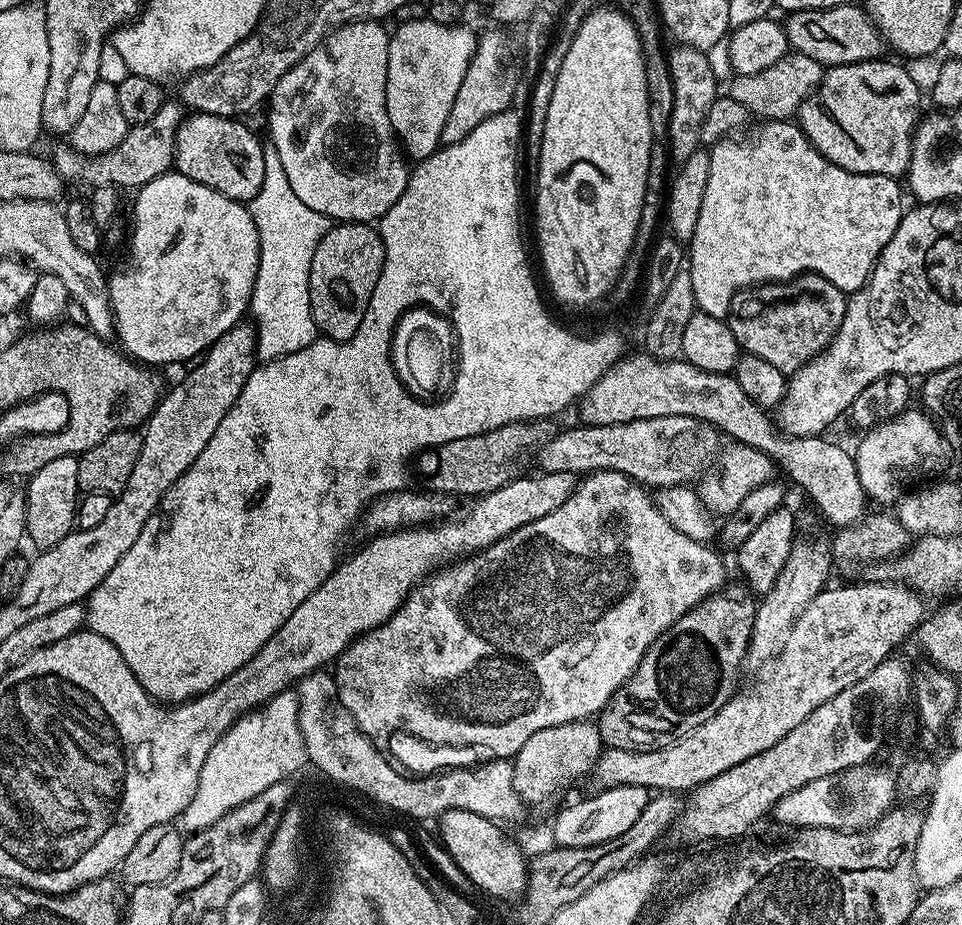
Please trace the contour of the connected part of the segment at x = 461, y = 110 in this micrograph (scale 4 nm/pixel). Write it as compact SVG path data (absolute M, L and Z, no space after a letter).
M480 32L476 41L474 58L470 58L470 66L466 68L466 78L462 78L462 87L454 98L454 106L450 106L450 115L446 117L446 126L442 126L441 145L457 144L474 130L474 126L482 126L486 118L499 112L509 111L513 107L512 99L516 96L516 72L512 69L512 48L508 45L508 36L504 32Z

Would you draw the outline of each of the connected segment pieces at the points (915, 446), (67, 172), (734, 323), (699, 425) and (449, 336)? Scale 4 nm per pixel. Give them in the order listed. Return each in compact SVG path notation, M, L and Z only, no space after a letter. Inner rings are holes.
M918 408L917 410L906 409L896 417L869 429L863 436L865 437L859 442L857 448L854 448L853 460L865 495L875 503L876 501L895 503L903 495L904 490L900 488L902 484L908 483L920 474L936 471L944 460L944 452L946 456L946 445L939 428L926 412Z
M166 100L149 122L131 125L126 138L114 150L107 151L106 154L86 156L67 143L60 142L60 145L50 153L50 159L65 182L72 183L72 180L76 184L84 182L90 184L89 187L92 188L115 186L120 190L125 188L136 190L173 167L177 130L183 119L183 107L177 101Z
M804 274L799 278L794 278L792 288L796 288L798 294L786 298L784 304L778 304L778 306L772 306L772 308L766 306L766 314L756 312L760 306L750 306L748 314L752 318L746 318L748 322L744 322L744 318L734 318L732 315L727 317L727 322L734 334L734 338L740 343L741 349L747 355L762 358L764 362L770 362L770 366L782 370L785 374L798 371L803 364L810 362L819 352L828 347L832 337L840 329L840 323L846 314L846 306L848 305L845 293L839 292L826 278L815 274Z
M663 416L614 426L579 427L557 431L551 440L540 444L541 473L587 474L607 470L620 472L652 490L691 485L708 467L722 441L721 433L713 425L689 416Z
M412 301L406 309L398 314L397 321L393 323L393 329L389 331L389 361L397 365L394 375L399 380L408 381L417 376L420 380L440 380L441 397L448 396L452 391L452 385L457 382L460 369L460 361L464 357L460 343L455 338L450 316L442 314L442 310L436 308L427 301ZM403 364L416 364L416 372L412 368L404 369Z

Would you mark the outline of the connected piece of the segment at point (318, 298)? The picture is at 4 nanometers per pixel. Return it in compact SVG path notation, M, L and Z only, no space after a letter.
M340 222L329 227L328 233L314 250L314 262L310 262L310 310L317 329L327 339L341 341L354 338L358 326L362 326L366 306L370 306L370 294L374 294L374 286L378 282L378 274L382 274L383 265L384 243L371 223Z

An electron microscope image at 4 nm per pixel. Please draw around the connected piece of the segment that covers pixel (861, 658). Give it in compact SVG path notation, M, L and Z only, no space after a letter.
M869 580L864 584L848 584L845 588L825 587L824 591L812 599L802 610L802 614L794 622L790 636L786 638L786 646L776 655L775 660L767 665L764 677L753 688L737 691L729 695L728 701L702 726L698 726L685 736L673 739L661 748L637 750L636 748L605 747L597 758L590 773L596 779L597 789L620 786L638 786L657 793L687 794L700 784L710 782L710 778L718 778L730 766L738 766L738 762L746 762L746 758L754 758L754 754L762 754L762 750L770 750L774 742L786 738L798 722L810 714L810 710L818 710L822 702L830 702L834 694L846 690L846 686L854 686L862 678L874 670L883 660L889 659L892 652L904 639L911 637L925 620L926 610L921 593L911 589L903 582L894 580Z

